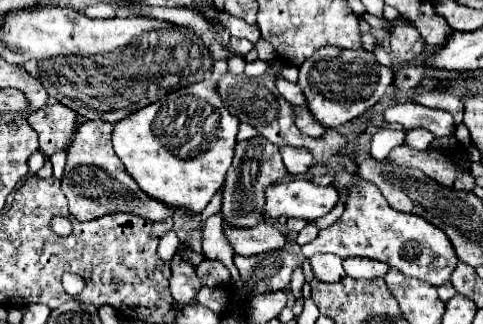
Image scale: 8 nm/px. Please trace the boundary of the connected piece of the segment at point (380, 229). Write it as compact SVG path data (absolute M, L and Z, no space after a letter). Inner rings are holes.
M358 180L350 186L350 198L346 202L342 218L330 228L320 230L314 242L302 246L302 254L306 258L326 252L336 254L340 258L372 258L392 268L398 268L406 276L428 282L436 288L450 280L450 274L458 264L456 254L452 254L452 244L442 230L436 230L436 226L432 226L420 216L404 214L390 208L380 190L366 180Z

